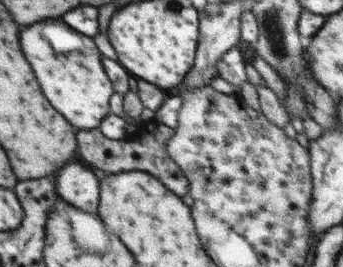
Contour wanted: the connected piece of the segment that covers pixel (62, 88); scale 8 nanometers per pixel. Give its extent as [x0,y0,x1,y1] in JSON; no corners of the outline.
[19,17,113,129]

